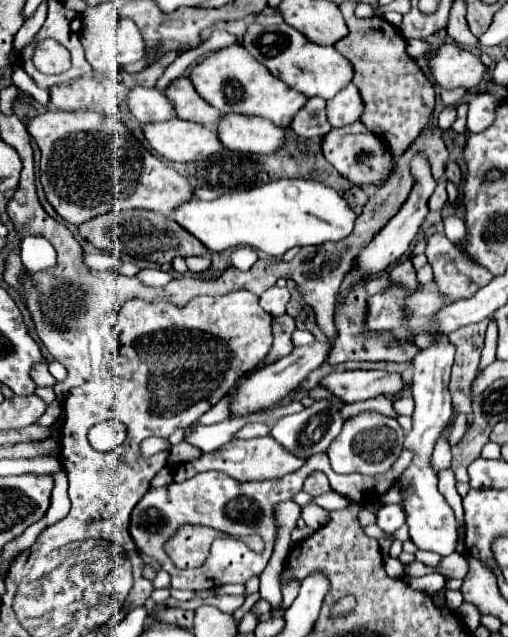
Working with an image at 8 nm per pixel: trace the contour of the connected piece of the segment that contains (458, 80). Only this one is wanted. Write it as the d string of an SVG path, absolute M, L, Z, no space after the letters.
M457 44L439 46L427 58L427 68L433 80L445 90L477 90L479 84L487 80L487 66L481 58Z

